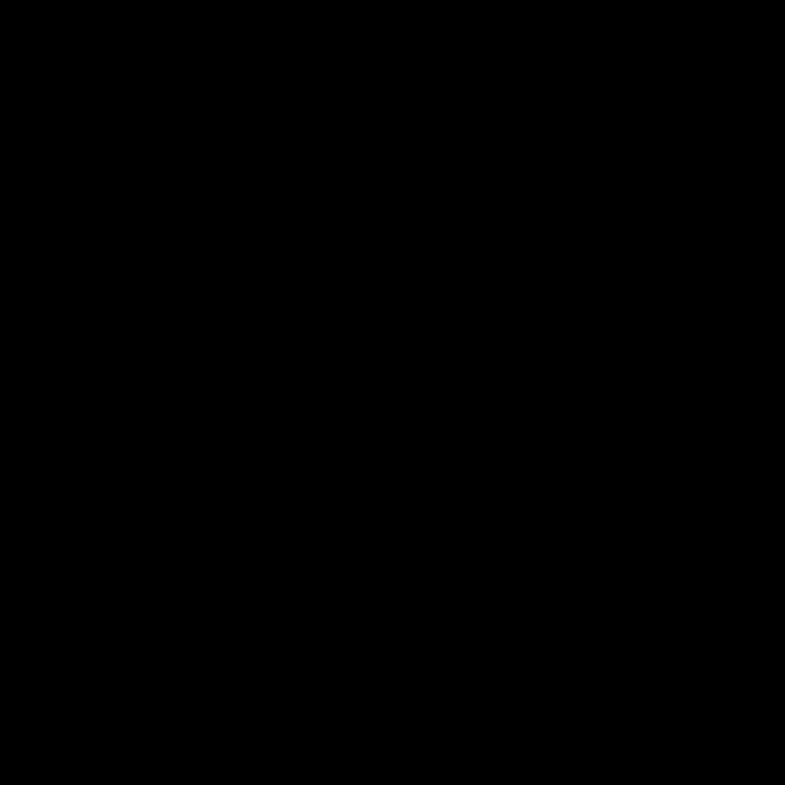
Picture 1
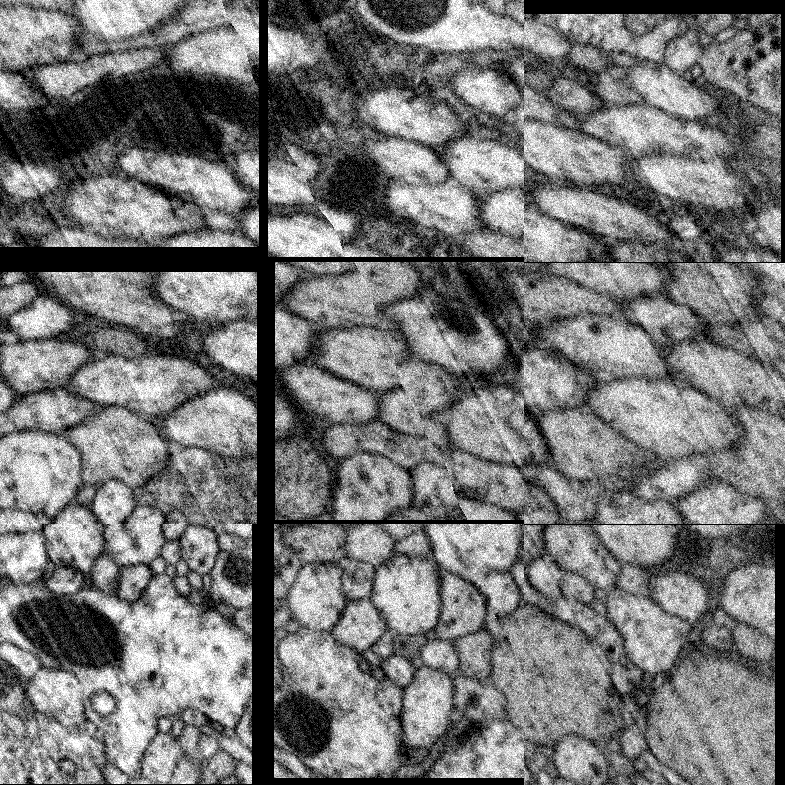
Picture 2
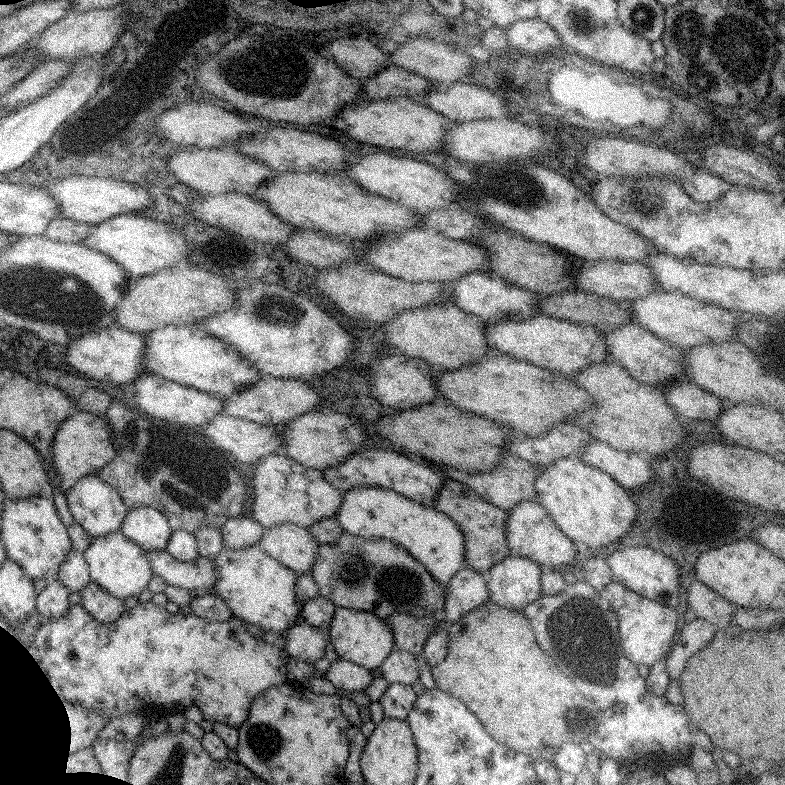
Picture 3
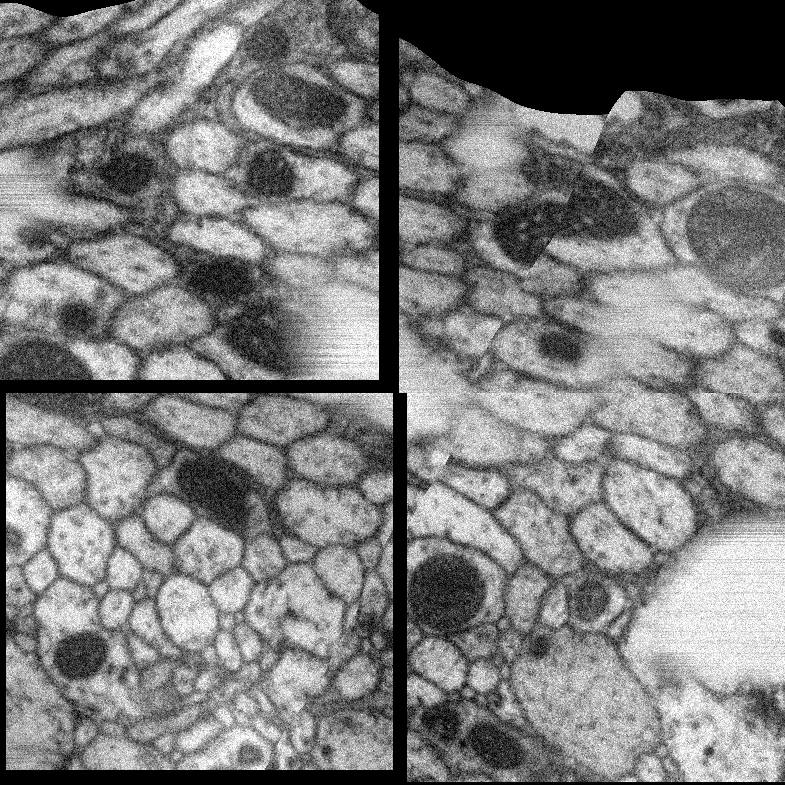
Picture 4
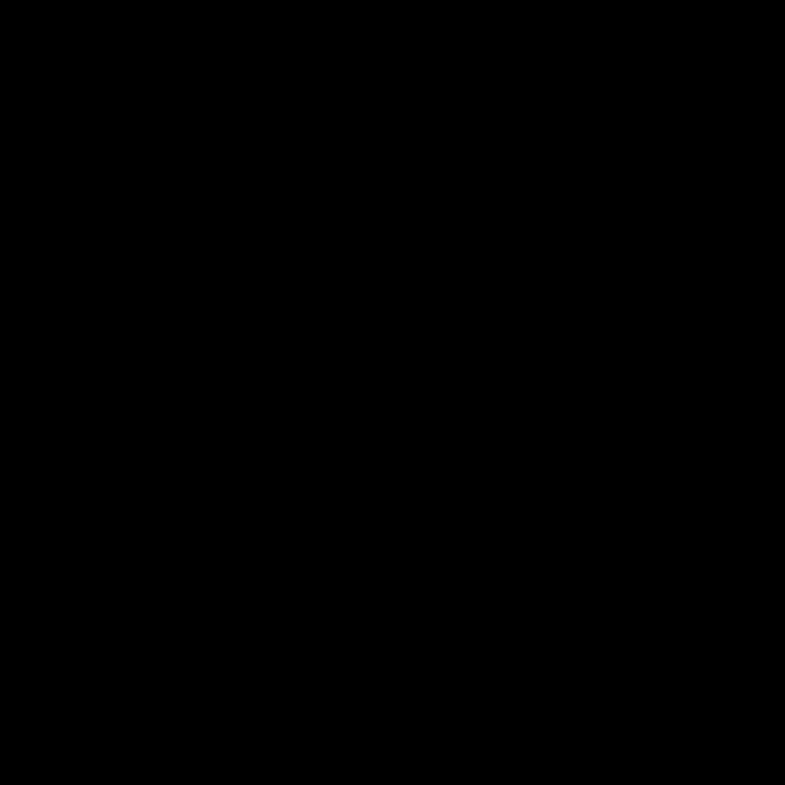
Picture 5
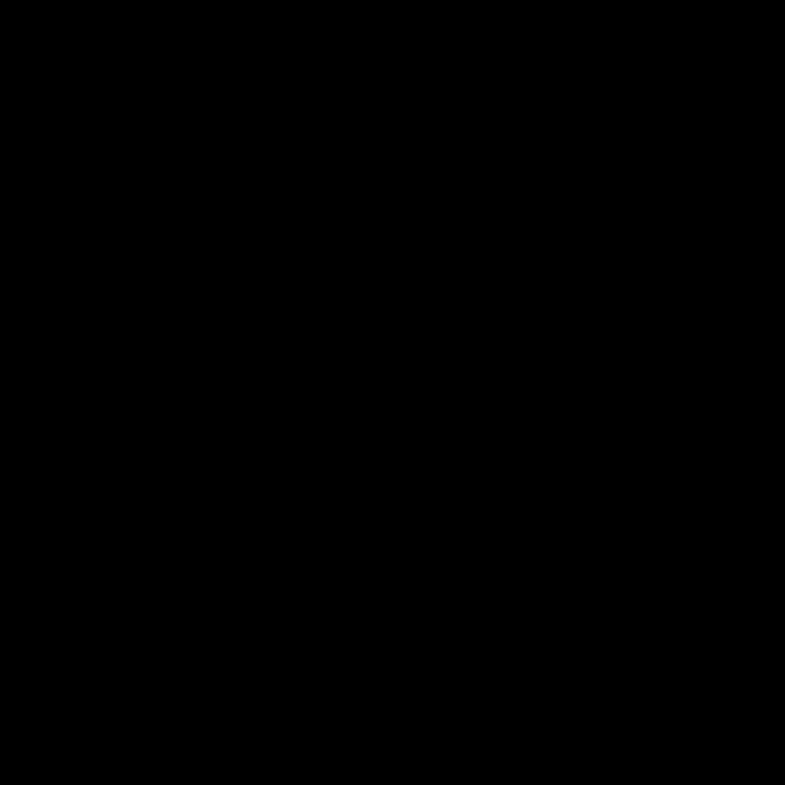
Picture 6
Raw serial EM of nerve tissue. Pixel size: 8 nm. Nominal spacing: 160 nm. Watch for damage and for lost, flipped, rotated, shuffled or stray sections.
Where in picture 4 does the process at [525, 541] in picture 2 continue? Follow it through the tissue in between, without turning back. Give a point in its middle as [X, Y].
[545, 538]

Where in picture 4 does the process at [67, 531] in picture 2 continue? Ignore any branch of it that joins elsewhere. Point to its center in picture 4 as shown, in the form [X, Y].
[81, 541]

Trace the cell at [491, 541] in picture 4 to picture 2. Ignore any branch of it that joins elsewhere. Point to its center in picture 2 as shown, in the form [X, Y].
[487, 537]

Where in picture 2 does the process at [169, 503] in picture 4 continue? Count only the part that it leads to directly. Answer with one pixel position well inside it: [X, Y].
[114, 502]

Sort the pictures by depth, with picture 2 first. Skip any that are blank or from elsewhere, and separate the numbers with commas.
2, 3, 4

